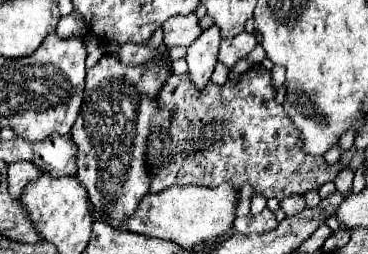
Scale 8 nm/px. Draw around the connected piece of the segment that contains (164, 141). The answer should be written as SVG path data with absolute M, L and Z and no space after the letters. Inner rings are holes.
M254 65L248 73L242 75L240 83L236 85L232 81L220 87L214 83L208 83L208 87L202 91L196 89L190 77L172 75L164 85L164 89L160 91L158 99L162 107L174 111L174 117L172 117L172 127L168 131L154 131L148 141L146 159L152 171L150 193L160 193L168 185L216 187L226 181L236 187L242 187L248 181L254 187L254 191L262 193L266 199L276 197L278 201L282 201L292 193L304 195L306 191L318 189L326 181L334 181L342 169L340 161L334 165L328 165L324 157L306 155L302 151L300 131L286 115L282 103L276 101L276 89L272 87L270 71L264 69L262 65Z

